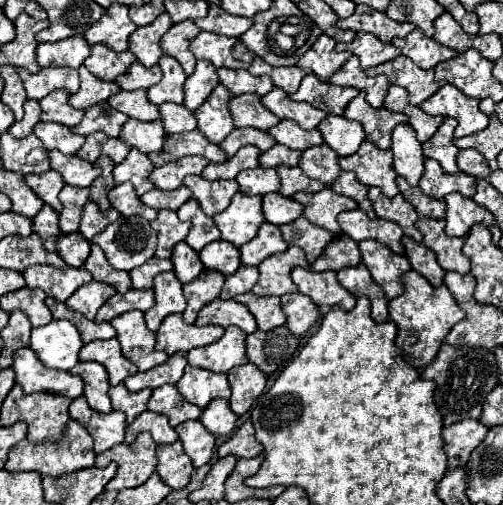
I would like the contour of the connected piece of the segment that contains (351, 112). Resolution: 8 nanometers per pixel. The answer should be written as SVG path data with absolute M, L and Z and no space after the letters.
M359 92L359 96L355 96L355 100L345 108L345 118L361 122L367 140L381 150L387 150L391 146L393 128L401 122L407 122L405 114L397 114L387 108L369 106L363 92Z

